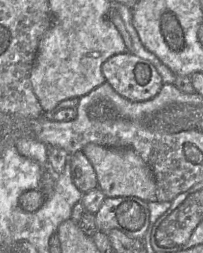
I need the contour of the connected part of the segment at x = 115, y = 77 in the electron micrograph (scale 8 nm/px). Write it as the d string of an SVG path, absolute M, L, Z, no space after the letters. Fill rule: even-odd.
M129 51L109 57L101 70L113 90L133 102L153 98L164 84L151 62Z

